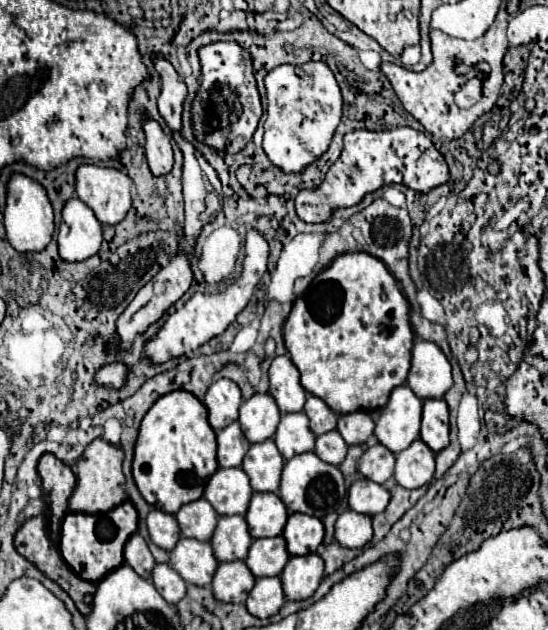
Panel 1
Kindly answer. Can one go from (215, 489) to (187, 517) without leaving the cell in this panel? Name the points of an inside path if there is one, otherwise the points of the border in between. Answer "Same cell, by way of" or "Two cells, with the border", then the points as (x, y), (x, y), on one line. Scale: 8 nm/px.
Two cells, with the border (203, 497), (206, 498), (206, 500), (208, 500), (210, 504), (212, 504), (214, 510), (216, 510), (219, 516)

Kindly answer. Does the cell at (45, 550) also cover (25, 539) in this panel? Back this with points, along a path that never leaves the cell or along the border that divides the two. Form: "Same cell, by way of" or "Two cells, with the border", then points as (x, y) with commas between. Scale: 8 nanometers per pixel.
Same cell, by way of (35, 545)

